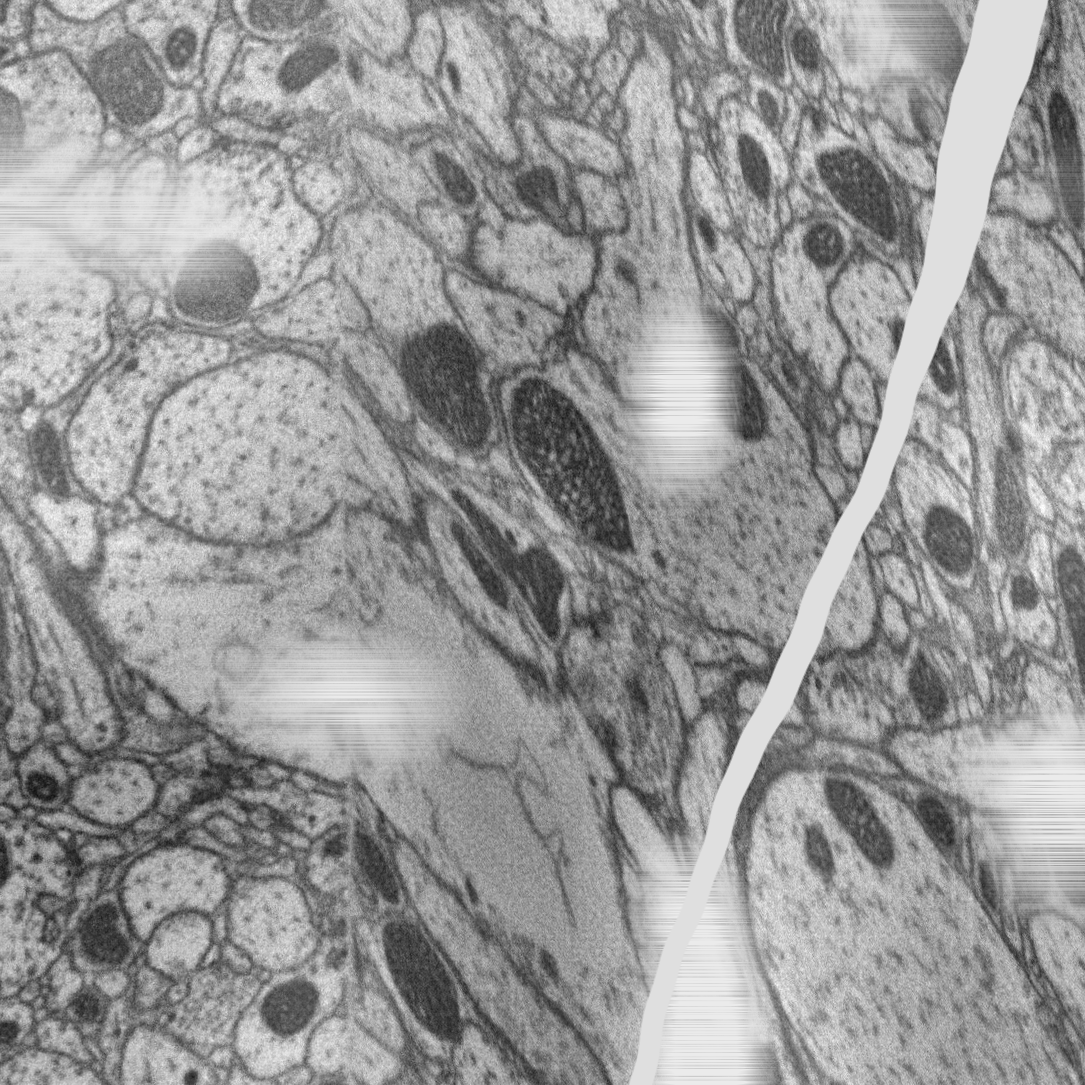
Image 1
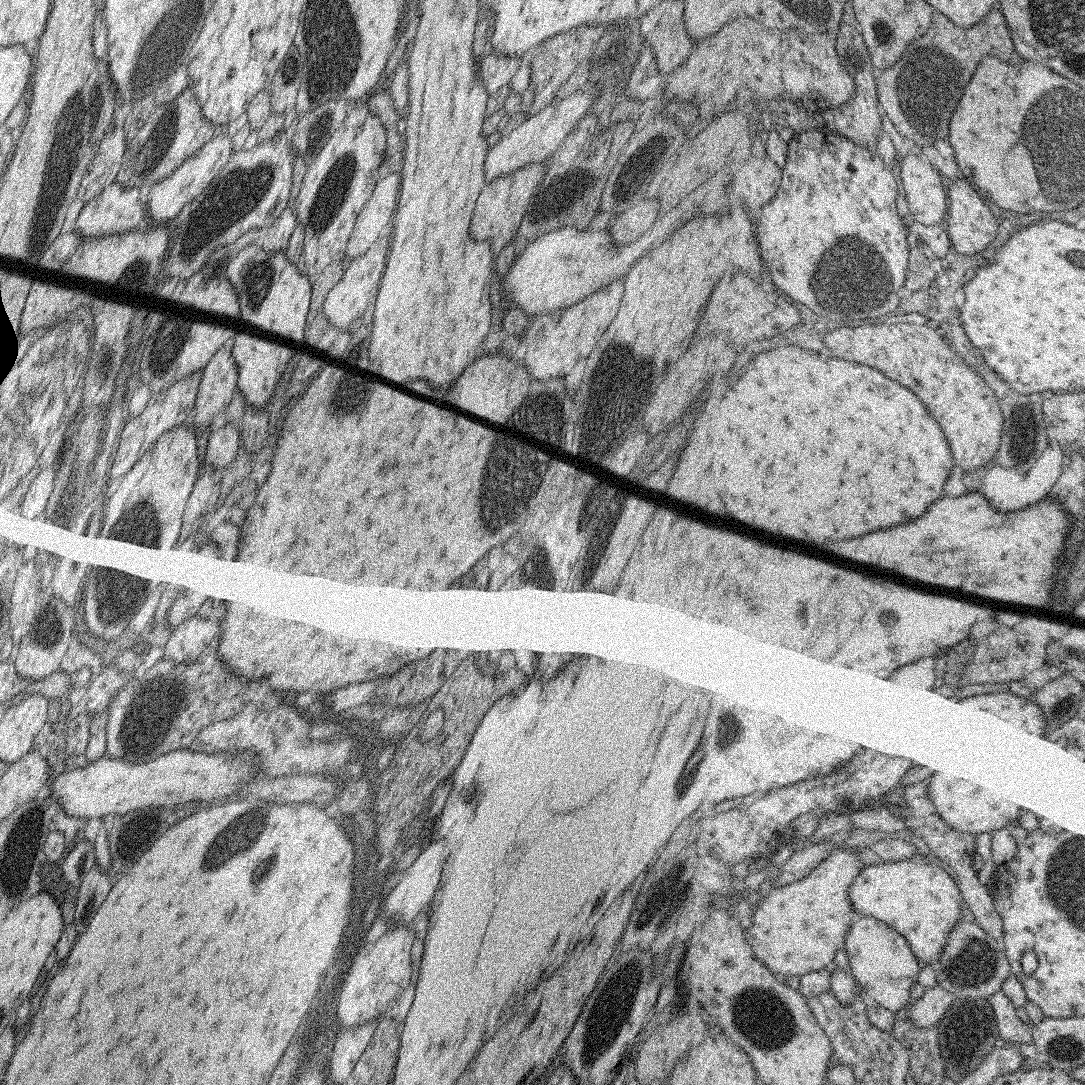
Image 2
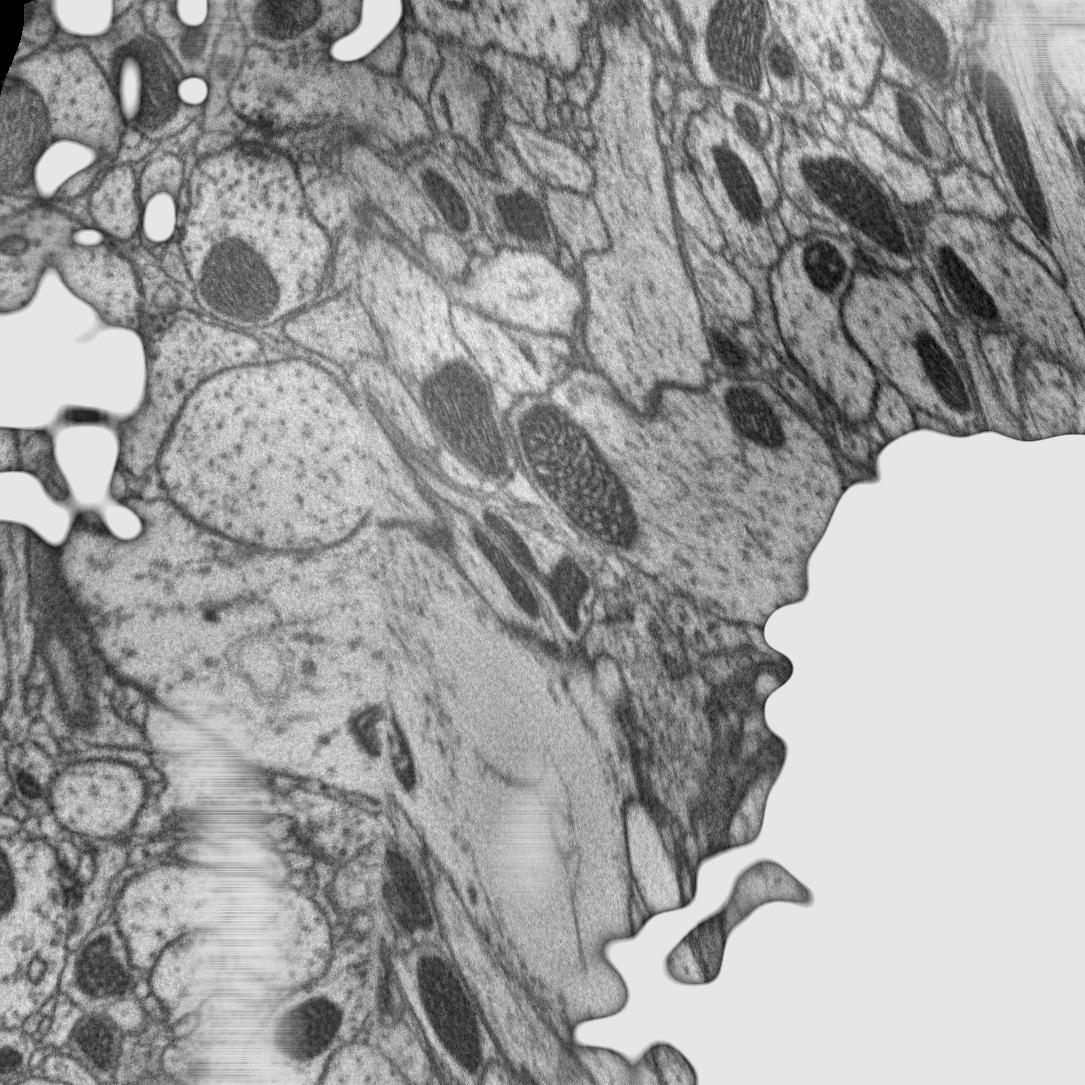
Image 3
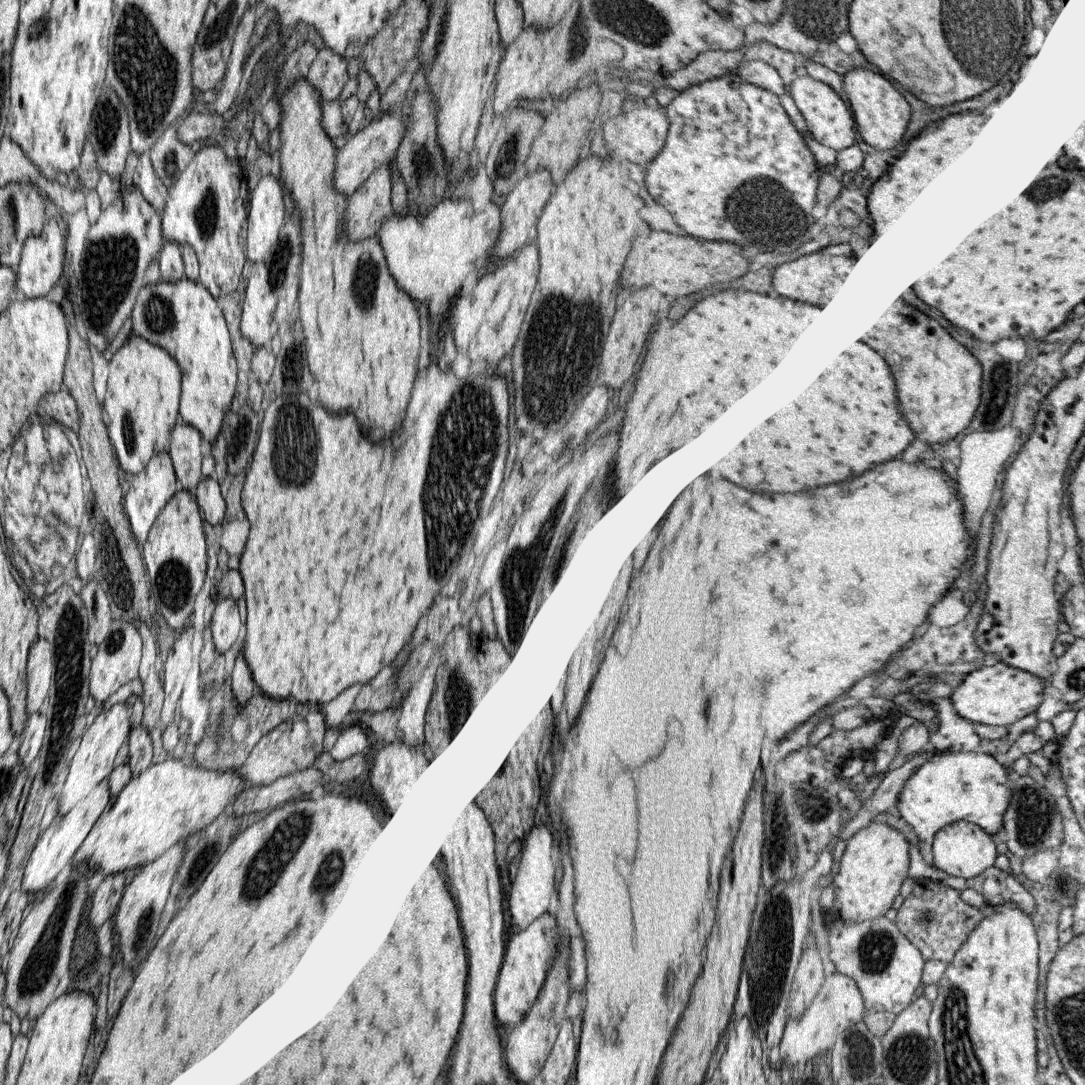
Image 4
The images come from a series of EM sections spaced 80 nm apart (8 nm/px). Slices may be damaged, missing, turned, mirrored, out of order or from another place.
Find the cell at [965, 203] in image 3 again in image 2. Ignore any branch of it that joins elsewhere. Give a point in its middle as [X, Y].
[112, 212]

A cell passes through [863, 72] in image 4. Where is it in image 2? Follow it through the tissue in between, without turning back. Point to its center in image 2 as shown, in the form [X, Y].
[972, 225]

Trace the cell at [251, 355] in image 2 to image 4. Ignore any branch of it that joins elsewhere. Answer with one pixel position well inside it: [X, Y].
[183, 321]

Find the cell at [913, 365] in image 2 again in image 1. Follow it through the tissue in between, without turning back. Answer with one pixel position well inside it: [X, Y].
[106, 434]

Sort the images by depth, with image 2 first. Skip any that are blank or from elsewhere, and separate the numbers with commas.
2, 3, 1, 4

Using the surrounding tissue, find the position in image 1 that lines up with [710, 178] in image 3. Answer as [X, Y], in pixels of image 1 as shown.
[733, 168]

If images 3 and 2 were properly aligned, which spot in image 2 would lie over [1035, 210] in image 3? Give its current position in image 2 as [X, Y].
[47, 222]

